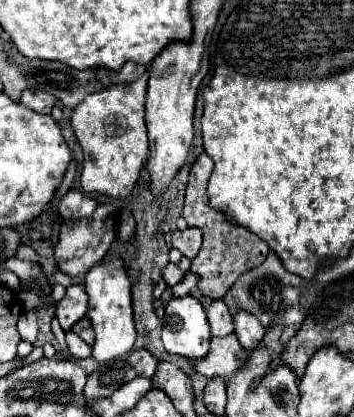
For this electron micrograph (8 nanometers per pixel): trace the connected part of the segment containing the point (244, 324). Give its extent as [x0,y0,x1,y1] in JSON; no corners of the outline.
[234,311,264,349]

